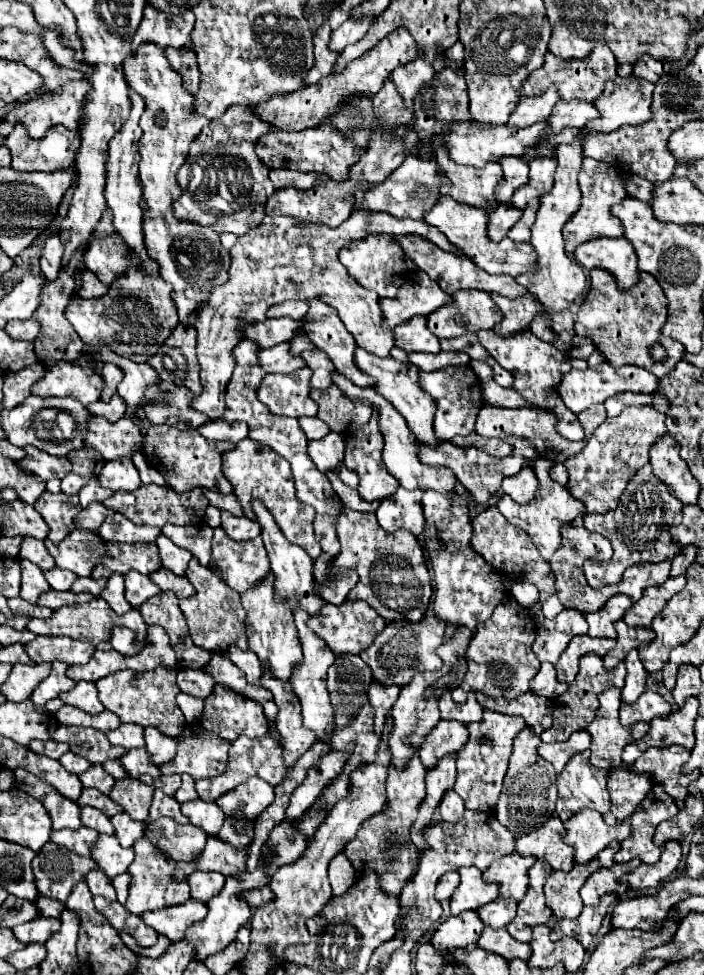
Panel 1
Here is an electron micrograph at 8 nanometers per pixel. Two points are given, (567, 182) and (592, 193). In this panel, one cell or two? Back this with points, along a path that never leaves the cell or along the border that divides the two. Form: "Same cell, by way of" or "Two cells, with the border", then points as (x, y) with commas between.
Two cells, with the border (568, 253), (564, 248), (562, 230), (567, 221), (580, 209), (582, 193), (580, 192), (578, 176), (580, 164), (584, 158)

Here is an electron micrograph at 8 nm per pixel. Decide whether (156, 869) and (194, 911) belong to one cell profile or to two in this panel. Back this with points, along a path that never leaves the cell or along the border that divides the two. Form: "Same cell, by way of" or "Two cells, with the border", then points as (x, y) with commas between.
Two cells, with the border (139, 916), (146, 912), (182, 905), (185, 901), (188, 901), (190, 898)

